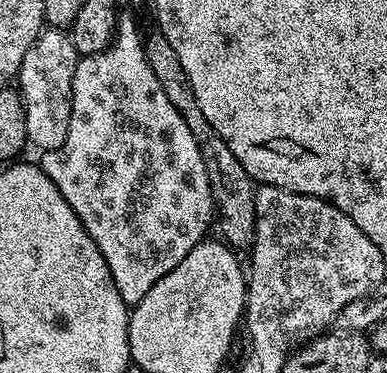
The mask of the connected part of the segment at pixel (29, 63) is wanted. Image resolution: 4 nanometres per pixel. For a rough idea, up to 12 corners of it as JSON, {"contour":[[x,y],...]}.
{"contour":[[44,28],[17,78],[28,142],[69,135],[77,54]]}

